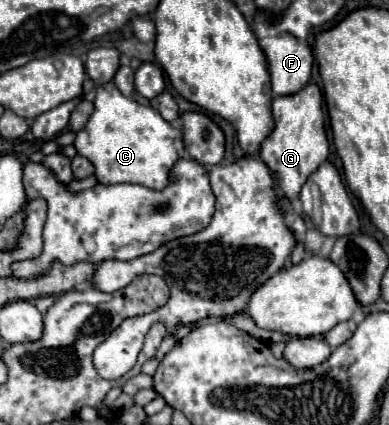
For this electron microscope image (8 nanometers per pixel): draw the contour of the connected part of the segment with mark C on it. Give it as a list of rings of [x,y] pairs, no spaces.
[[[114,83],[96,87],[94,113],[86,127],[76,131],[74,147],[80,157],[86,157],[94,165],[94,177],[100,185],[136,183],[152,191],[162,191],[172,183],[170,171],[174,163],[186,155],[182,133],[152,107],[124,97]]]

